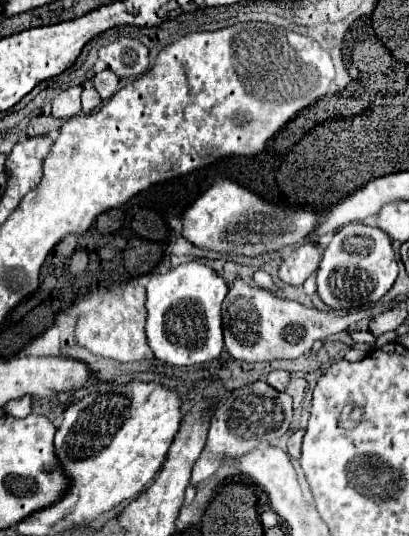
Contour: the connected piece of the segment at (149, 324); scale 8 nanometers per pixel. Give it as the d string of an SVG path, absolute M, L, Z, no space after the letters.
M200 262L156 274L146 284L146 338L158 360L174 366L192 366L216 360L224 348L220 306L228 292L226 282Z

